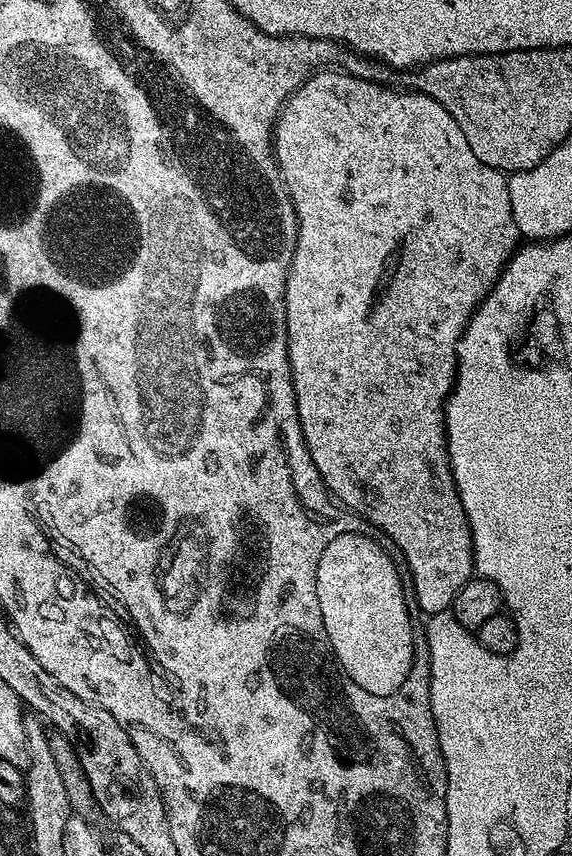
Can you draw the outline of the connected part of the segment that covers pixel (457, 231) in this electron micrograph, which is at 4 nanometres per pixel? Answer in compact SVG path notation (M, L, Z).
M320 70L320 71L317 71L317 72L316 72L316 73L315 73L315 74L313 74L313 75L311 75L311 76L309 76L309 77L308 77L308 79L307 79L307 80L305 80L305 81L304 81L304 84L303 84L303 86L302 86L302 87L301 87L301 88L299 88L299 89L298 89L298 90L297 90L297 91L296 91L296 94L295 94L295 96L291 96L291 98L289 98L289 99L288 99L288 101L286 101L286 102L285 102L285 104L284 104L284 109L282 109L282 110L281 110L281 111L280 111L280 117L278 117L278 119L276 119L276 126L275 126L275 129L274 129L274 147L275 147L275 149L276 149L276 161L277 161L277 162L278 162L278 166L279 166L279 167L280 167L280 172L281 172L281 174L283 174L283 175L284 175L284 181L285 181L285 182L286 182L286 186L287 186L287 187L288 187L288 193L289 193L289 194L290 194L290 198L291 198L291 199L292 199L292 201L293 201L293 202L295 202L295 203L296 203L296 225L297 225L297 226L298 226L298 238L297 238L297 239L296 239L296 249L295 249L295 250L294 250L294 258L293 258L293 259L292 259L292 261L291 261L291 262L290 262L290 270L289 270L289 271L288 271L288 277L287 277L287 278L286 278L286 290L285 290L285 291L284 291L284 309L285 309L285 310L286 310L286 330L287 330L287 331L288 331L288 365L289 365L289 366L290 366L290 370L291 370L291 371L292 371L292 385L293 385L293 386L294 386L294 394L295 394L295 395L296 395L296 409L297 409L297 410L298 410L298 418L299 418L299 419L300 419L300 429L301 429L301 430L303 430L303 431L304 431L304 441L305 441L305 442L306 442L306 446L307 446L307 447L308 447L308 453L309 453L309 454L310 454L310 458L311 458L311 459L312 459L312 461L313 461L313 462L314 462L314 466L315 466L315 467L316 467L316 469L317 469L317 470L318 470L318 474L319 474L319 475L320 475L320 477L321 477L321 478L322 478L322 482L323 482L323 483L324 483L324 485L325 485L325 486L326 486L326 487L328 487L328 491L329 491L329 492L331 492L331 493L332 493L332 498L333 498L333 500L335 500L335 501L337 501L337 502L339 502L339 503L340 503L340 504L341 504L341 505L343 505L343 507L345 507L345 508L347 508L347 509L348 509L348 511L349 511L349 512L355 512L355 513L356 513L356 515L358 515L358 516L363 516L363 517L364 517L364 519L365 519L365 520L367 520L367 521L368 521L368 523L369 523L369 525L371 525L371 527L372 527L372 528L373 528L373 529L375 529L375 528L381 528L381 530L382 530L382 531L384 531L384 532L385 532L385 534L386 534L386 535L388 535L388 536L389 536L389 538L390 538L390 539L392 539L392 540L393 540L393 542L394 542L394 543L396 543L396 544L397 544L397 546L398 546L398 547L400 547L400 552L401 552L401 554L402 554L402 555L404 555L404 560L405 560L405 562L406 562L406 563L408 563L408 568L409 568L409 570L410 570L410 571L412 571L412 584L411 584L411 580L410 580L410 588L411 588L411 591L412 591L412 588L413 588L413 590L414 590L414 591L416 591L416 604L417 604L417 606L418 606L418 607L420 607L420 608L421 608L421 610L422 610L422 611L424 611L424 612L425 612L425 614L431 614L431 613L434 613L434 612L447 612L447 610L448 610L448 609L449 609L449 608L451 608L451 607L452 607L452 603L453 603L453 602L454 602L454 598L455 598L455 597L456 597L456 595L457 595L457 594L458 594L458 590L462 590L462 586L466 586L466 582L467 582L467 581L468 581L468 580L471 580L471 579L473 579L473 576L474 576L474 565L473 565L473 563L472 563L472 531L471 531L471 530L470 530L470 526L469 526L469 525L468 525L468 519L467 519L467 518L466 518L466 510L465 510L465 509L464 509L464 507L463 507L463 506L462 506L462 502L461 502L461 501L460 501L460 495L459 495L459 494L458 494L458 490L457 490L457 489L456 489L456 483L455 483L455 482L454 482L454 478L453 478L453 477L452 477L452 467L451 467L451 466L450 466L450 462L449 462L449 461L448 461L448 437L447 437L447 435L446 435L446 433L445 433L445 430L444 430L444 405L445 405L445 404L447 404L447 403L448 403L448 395L449 395L449 394L451 394L451 393L452 393L452 387L454 387L454 386L455 386L455 385L456 385L456 347L457 347L457 346L459 346L459 345L460 345L460 340L461 340L461 339L462 339L462 338L463 338L463 336L464 336L464 331L465 331L465 330L466 330L466 326L467 326L467 325L468 325L468 323L469 323L469 322L470 322L470 318L471 318L471 317L472 317L472 315L474 315L474 313L475 313L475 312L476 312L476 310L477 310L477 308L479 308L479 307L480 307L480 303L482 303L482 301L483 301L483 300L484 300L484 299L486 299L486 297L487 297L487 296L488 296L488 294L489 294L489 292L491 292L491 291L492 291L492 289L493 289L493 288L495 288L495 286L496 286L496 283L497 283L497 282L499 282L499 280L500 280L500 276L501 276L501 275L502 275L502 274L503 274L503 272L504 272L504 268L505 268L505 267L506 267L506 265L508 265L508 259L509 259L509 258L510 258L510 257L512 257L512 253L513 253L513 252L515 252L515 251L516 251L516 249L517 249L517 247L518 247L518 245L519 245L519 244L520 244L520 243L521 243L521 240L522 240L522 237L521 237L521 235L520 235L520 231L519 231L519 230L518 230L518 226L517 226L517 225L516 225L516 223L515 223L515 222L514 222L514 214L513 214L513 213L512 213L512 206L511 206L511 204L510 204L510 190L509 190L509 189L508 189L508 176L507 176L507 175L505 175L505 173L503 173L503 172L500 172L500 171L498 171L498 170L497 170L497 169L496 169L496 168L495 168L495 167L494 167L494 166L486 166L486 162L482 162L482 161L481 161L481 160L480 160L480 159L479 159L479 158L478 158L478 154L474 154L474 150L470 150L470 142L466 142L466 134L462 134L462 126L458 126L458 122L457 122L457 121L456 121L456 119L454 119L454 118L453 118L453 116L452 116L452 115L451 115L451 114L450 114L450 110L446 110L446 106L442 106L442 105L441 105L441 104L439 104L439 102L437 102L437 101L436 101L436 100L435 100L435 99L434 99L434 98L430 98L430 97L429 97L429 96L428 96L428 95L427 95L427 94L426 94L426 93L424 93L424 92L417 92L417 91L415 91L415 90L407 90L407 91L408 91L408 92L395 92L395 90L394 90L394 89L392 89L392 88L383 88L383 87L384 87L384 86L385 86L385 85L384 85L384 84L383 84L383 83L380 83L380 82L377 82L377 81L375 81L375 80L363 80L363 79L362 79L362 78L358 78L358 77L357 77L357 76L351 76L351 74L349 74L349 73L348 73L348 72L341 72L341 71L339 71L339 70L333 70L333 72L324 72L324 71L325 71L325 70Z

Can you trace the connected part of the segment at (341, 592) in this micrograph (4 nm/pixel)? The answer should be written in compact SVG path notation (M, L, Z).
M347 532L338 537L334 542L330 542L330 546L326 546L326 550L318 562L318 574L316 575L318 606L322 610L322 622L328 635L328 641L345 674L350 678L354 678L354 682L358 682L358 686L362 686L362 690L366 690L370 694L389 696L390 694L394 694L394 690L398 690L398 686L402 686L402 682L406 682L406 678L410 674L412 659L414 658L414 646L416 645L418 636L417 633L412 633L412 616L408 613L407 602L404 601L404 588L406 592L405 581L404 584L400 581L400 572L396 569L396 564L392 561L391 554L378 541L371 540L370 537L371 535L363 532Z

